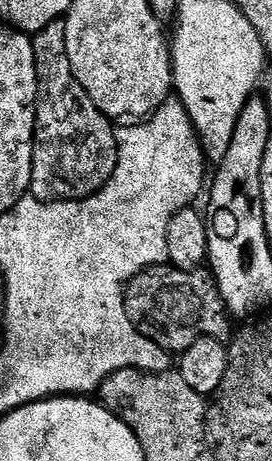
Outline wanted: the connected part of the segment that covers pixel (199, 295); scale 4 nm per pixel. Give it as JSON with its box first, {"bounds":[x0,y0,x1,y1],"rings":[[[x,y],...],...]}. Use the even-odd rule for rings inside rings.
{"bounds":[124,264,234,356],"rings":[[[171,264],[152,266],[135,274],[124,287],[124,307],[142,336],[176,356],[200,338],[224,340],[233,333],[234,319],[222,300],[222,292],[218,292],[216,277],[208,268],[180,270]]]}

